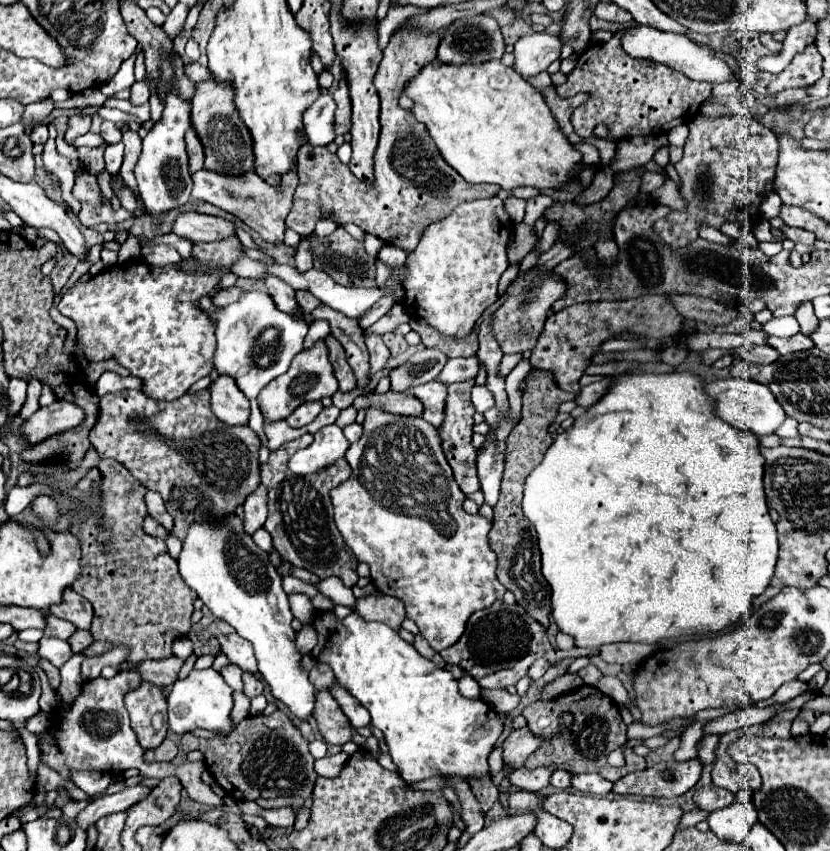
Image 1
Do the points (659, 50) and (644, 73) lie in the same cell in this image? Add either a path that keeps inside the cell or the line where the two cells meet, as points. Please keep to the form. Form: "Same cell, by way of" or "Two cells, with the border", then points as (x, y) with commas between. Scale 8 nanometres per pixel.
Two cells, with the border (620, 38), (621, 46), (632, 59), (642, 59), (644, 62), (664, 64), (672, 68), (672, 71), (679, 71), (680, 75), (687, 76), (688, 79)

